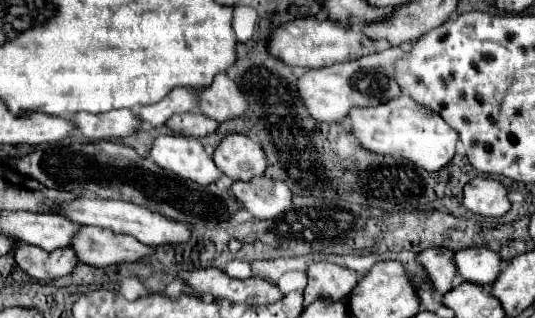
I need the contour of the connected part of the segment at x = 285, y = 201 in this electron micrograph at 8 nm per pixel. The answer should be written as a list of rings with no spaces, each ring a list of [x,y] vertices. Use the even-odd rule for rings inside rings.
[[[270,177],[234,181],[232,195],[258,219],[272,219],[292,207],[292,191],[286,183]]]

